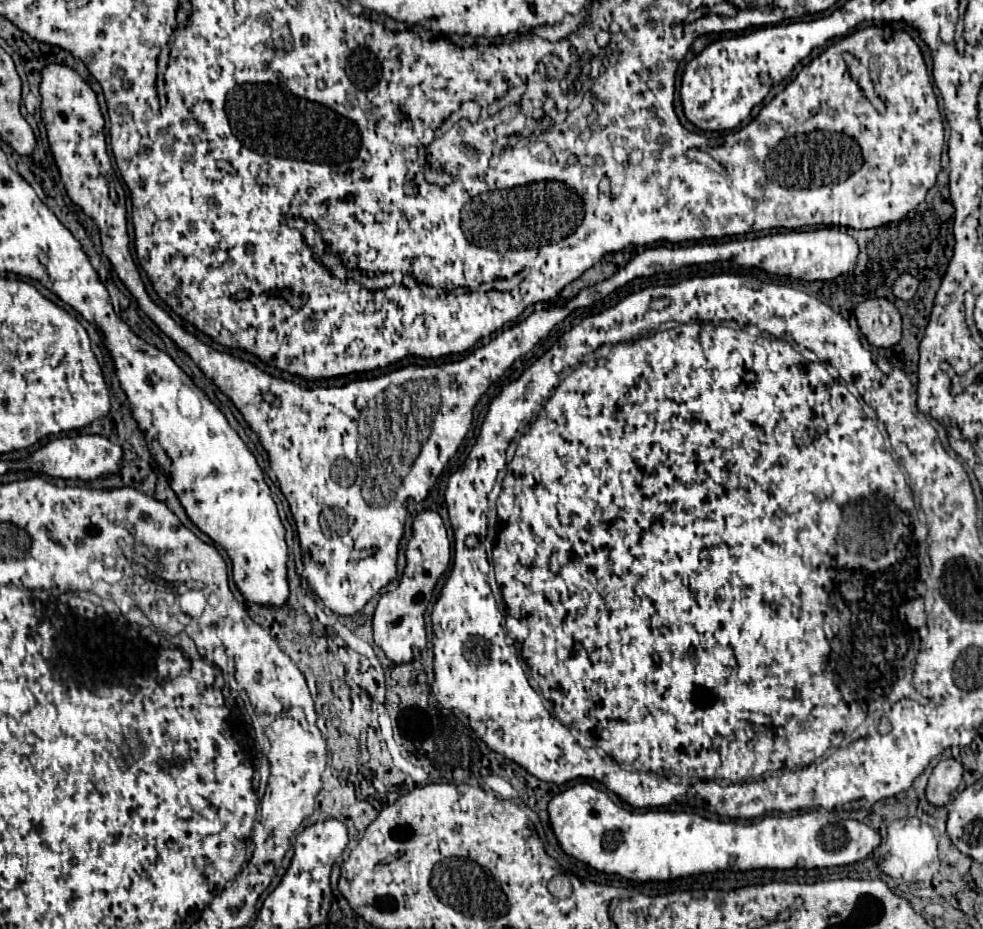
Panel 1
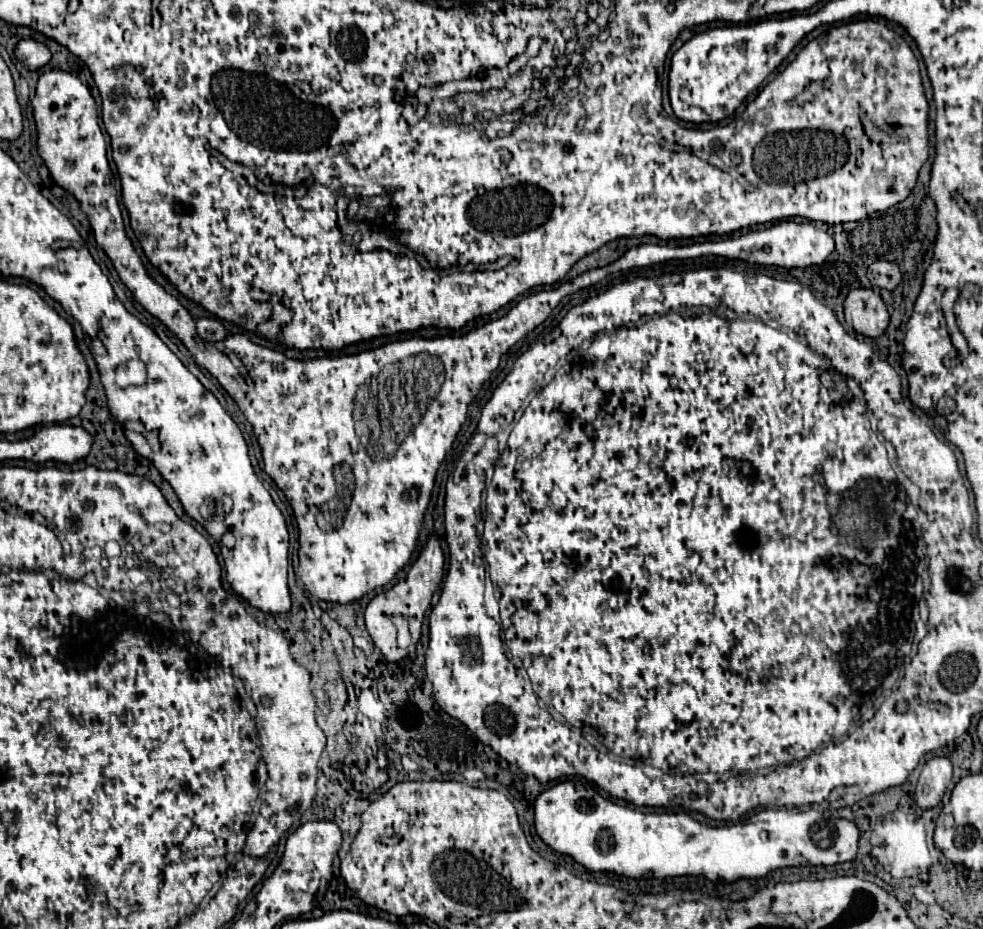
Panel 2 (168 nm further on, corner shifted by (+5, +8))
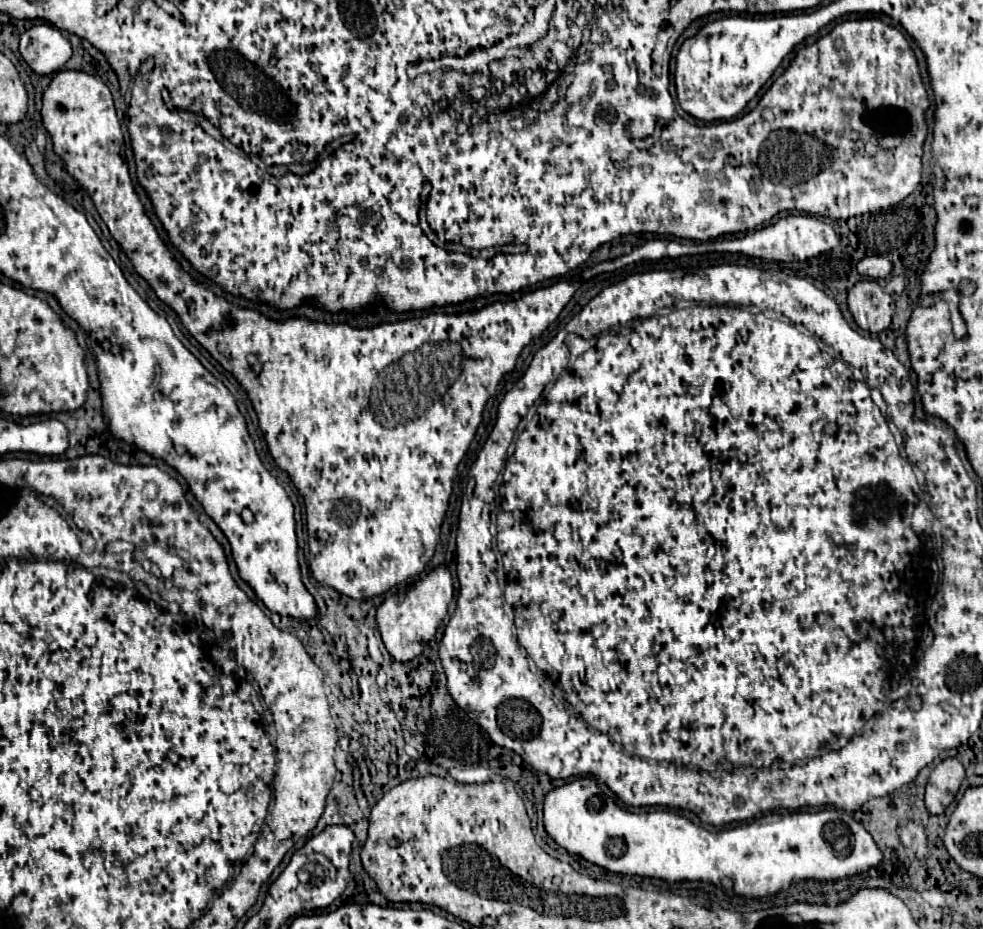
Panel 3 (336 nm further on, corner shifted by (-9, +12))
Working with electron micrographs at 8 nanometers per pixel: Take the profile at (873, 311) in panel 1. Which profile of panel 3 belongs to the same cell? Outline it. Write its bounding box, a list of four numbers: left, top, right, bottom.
[848,281,896,333]

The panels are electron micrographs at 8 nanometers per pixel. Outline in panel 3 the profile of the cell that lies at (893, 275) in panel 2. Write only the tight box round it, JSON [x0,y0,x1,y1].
[858,257,894,279]

